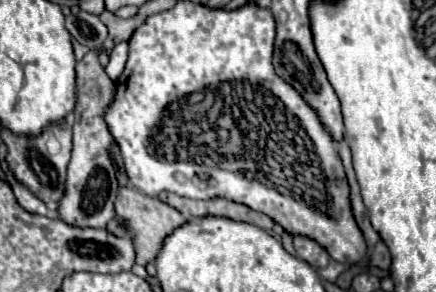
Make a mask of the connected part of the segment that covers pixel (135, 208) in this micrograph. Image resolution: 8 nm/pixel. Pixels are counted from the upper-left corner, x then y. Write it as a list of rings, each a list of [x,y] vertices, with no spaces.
[[[120,187],[116,201],[114,201],[114,211],[120,223],[124,223],[132,231],[132,243],[136,251],[136,263],[146,265],[154,261],[154,255],[158,253],[158,247],[162,245],[162,239],[178,227],[178,223],[184,223],[186,219],[170,205],[162,203],[158,197],[150,199],[148,195],[142,195],[140,191],[134,191],[134,187]]]

